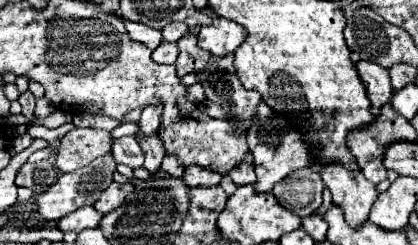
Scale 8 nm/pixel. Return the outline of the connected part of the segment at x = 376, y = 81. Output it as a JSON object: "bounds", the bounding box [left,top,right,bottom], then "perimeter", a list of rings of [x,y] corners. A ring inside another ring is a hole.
{"bounds":[356,61,394,115],"perimeter":[[[358,61],[356,69],[368,91],[368,99],[372,101],[372,113],[380,115],[380,107],[386,105],[394,93],[388,71],[384,71],[384,67],[380,67],[376,63],[368,63],[368,61]]]}

